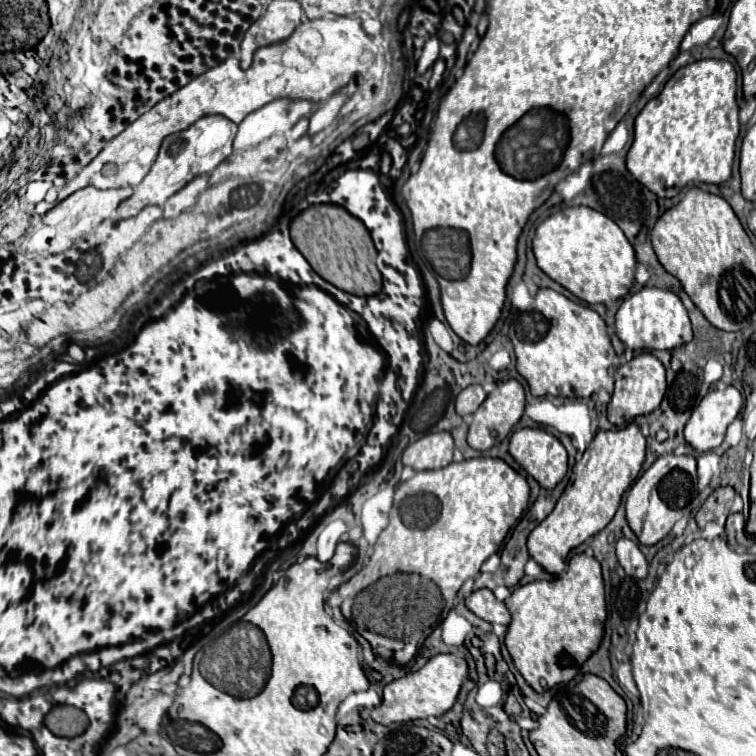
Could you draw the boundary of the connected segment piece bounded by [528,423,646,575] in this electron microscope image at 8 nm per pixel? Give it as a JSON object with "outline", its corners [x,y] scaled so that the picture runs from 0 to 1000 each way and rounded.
{"outline":[[[833,560],[817,570],[791,570],[780,587],[780,604],[776,598],[770,611],[757,620],[753,639],[741,655],[733,676],[698,708],[701,737],[730,761],[738,761],[746,753],[749,737],[759,724],[794,705],[810,689],[825,649],[839,639],[849,620],[854,581],[849,578],[847,565]]]}

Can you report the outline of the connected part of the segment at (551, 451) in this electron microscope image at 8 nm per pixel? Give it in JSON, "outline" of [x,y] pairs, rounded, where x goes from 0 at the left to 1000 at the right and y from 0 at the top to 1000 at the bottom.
{"outline":[[[717,567],[680,570],[672,597],[677,607],[720,647],[733,647],[751,623],[746,589]]]}

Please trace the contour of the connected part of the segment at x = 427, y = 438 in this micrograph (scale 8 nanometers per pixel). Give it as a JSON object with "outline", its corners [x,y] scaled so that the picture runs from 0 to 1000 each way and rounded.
{"outline":[[[590,570],[563,571],[534,594],[532,612],[548,623],[585,620],[598,612],[598,597],[601,583]]]}

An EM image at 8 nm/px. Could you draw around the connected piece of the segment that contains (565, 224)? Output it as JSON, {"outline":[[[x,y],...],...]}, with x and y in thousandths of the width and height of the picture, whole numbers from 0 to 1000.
{"outline":[[[749,274],[720,290],[704,316],[712,353],[778,403],[820,396],[839,374],[841,340],[823,303],[780,274]]]}

